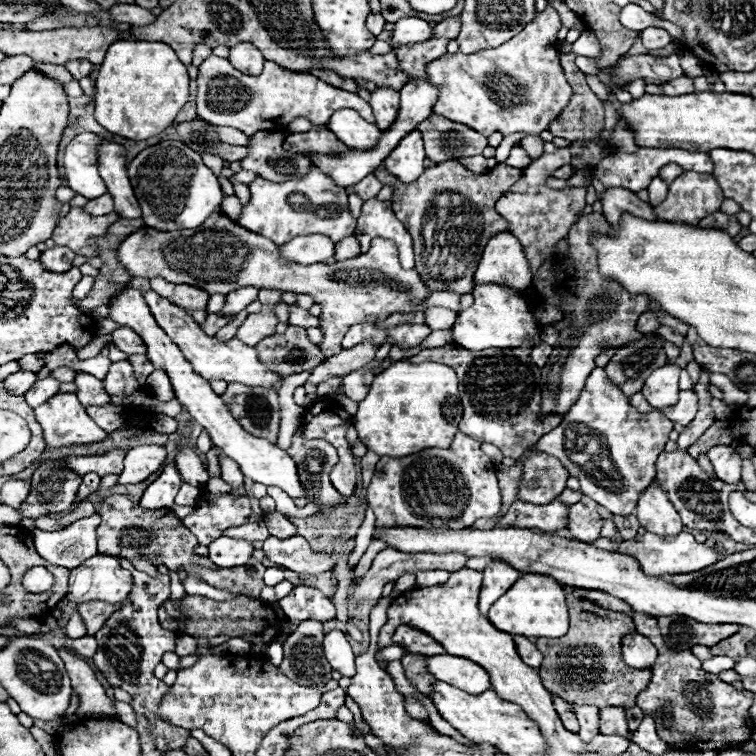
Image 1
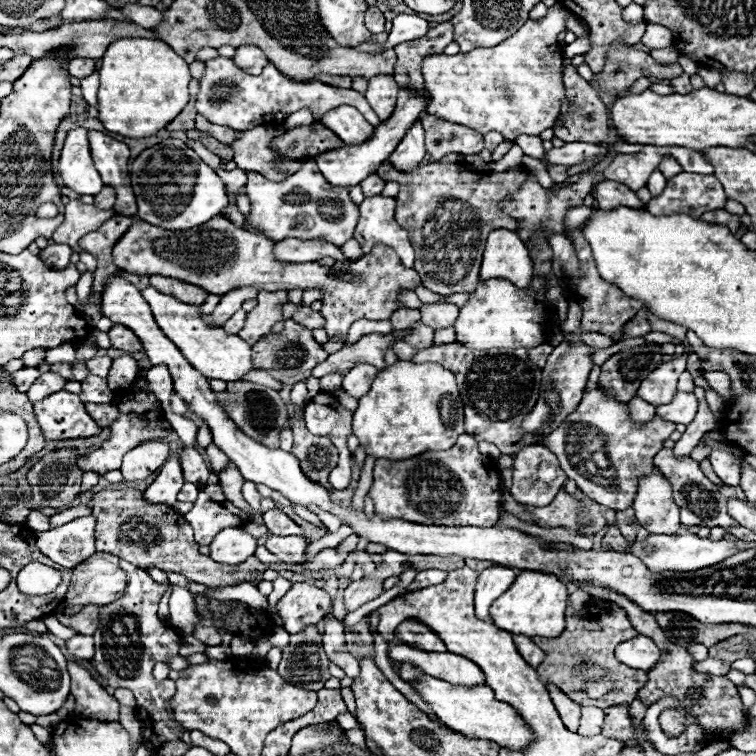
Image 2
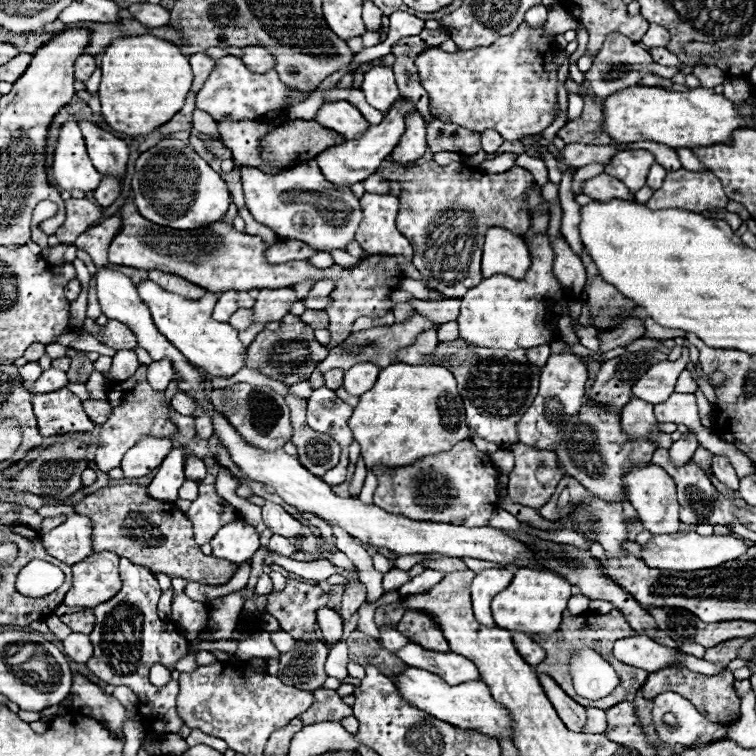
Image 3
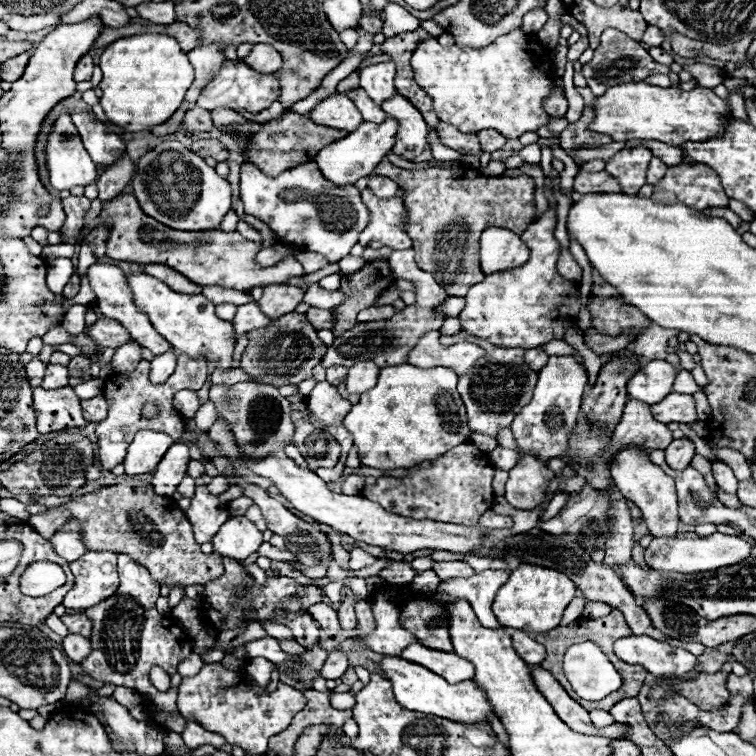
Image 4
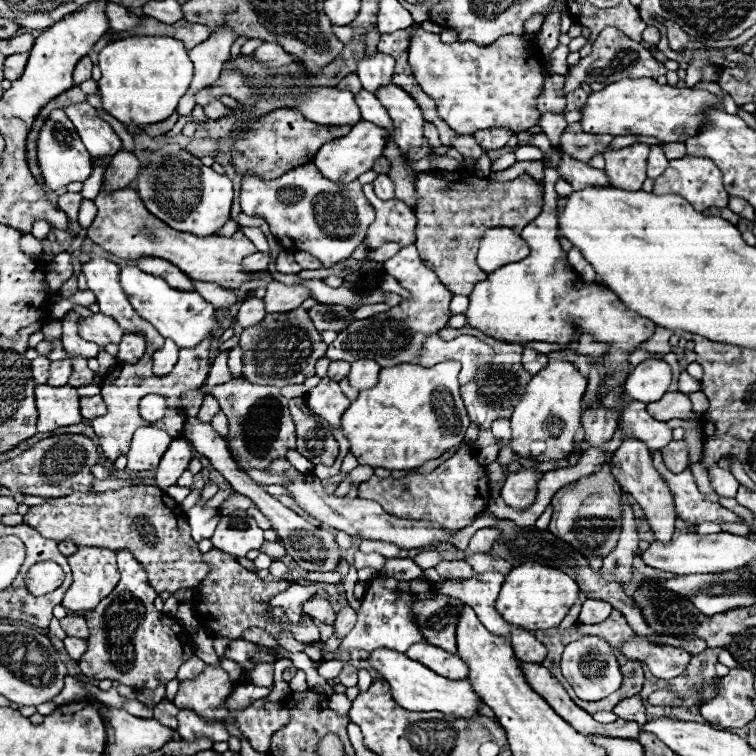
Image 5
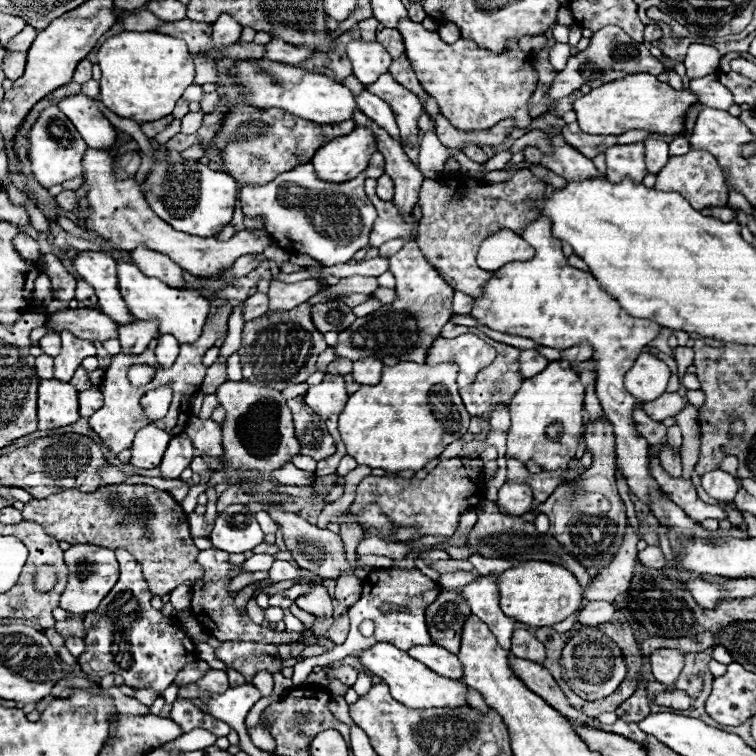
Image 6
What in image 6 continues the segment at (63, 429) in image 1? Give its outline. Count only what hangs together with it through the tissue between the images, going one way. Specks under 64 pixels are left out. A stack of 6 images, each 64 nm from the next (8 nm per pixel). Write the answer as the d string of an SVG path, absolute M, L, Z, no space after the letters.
M54 378L42 380L38 386L38 428L62 428L78 418L78 392L74 386Z

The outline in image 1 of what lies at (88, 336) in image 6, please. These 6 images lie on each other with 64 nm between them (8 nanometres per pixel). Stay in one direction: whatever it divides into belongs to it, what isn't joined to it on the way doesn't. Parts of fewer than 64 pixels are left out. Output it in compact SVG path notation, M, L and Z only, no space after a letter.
M120 326L112 332L112 342L126 354L146 354L146 344L142 342L142 338L126 326Z

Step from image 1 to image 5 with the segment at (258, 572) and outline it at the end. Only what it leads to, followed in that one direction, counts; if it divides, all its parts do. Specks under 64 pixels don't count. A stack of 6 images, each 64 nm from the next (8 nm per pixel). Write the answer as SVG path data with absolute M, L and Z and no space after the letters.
M124 486L120 490L106 490L106 492L72 492L68 496L50 498L44 504L30 506L30 510L24 516L24 522L38 528L42 536L50 536L54 540L74 540L74 544L80 546L130 550L134 558L144 566L148 582L158 594L166 590L174 592L178 588L196 588L208 574L206 564L202 564L202 552L198 550L198 544L190 536L186 514L182 512L176 500L172 500L166 492L162 492L156 486Z

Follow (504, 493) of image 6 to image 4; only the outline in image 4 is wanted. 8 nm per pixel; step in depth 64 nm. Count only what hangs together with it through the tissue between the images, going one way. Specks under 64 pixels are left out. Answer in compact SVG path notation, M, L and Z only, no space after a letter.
M520 452L520 462L510 470L504 498L520 510L536 508L544 500L552 476L554 472L546 468L544 460Z

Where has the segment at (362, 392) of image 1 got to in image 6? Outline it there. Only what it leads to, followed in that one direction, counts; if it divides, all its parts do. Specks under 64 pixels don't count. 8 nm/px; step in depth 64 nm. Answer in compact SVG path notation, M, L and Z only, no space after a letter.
M360 358L354 362L354 380L358 384L378 384L384 364L376 358Z

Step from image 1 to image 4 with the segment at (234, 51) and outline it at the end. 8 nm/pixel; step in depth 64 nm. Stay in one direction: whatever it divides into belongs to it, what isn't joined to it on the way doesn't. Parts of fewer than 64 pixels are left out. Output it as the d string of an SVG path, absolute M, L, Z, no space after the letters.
M254 44L252 52L244 58L244 62L264 74L272 74L282 68L282 56L270 44Z

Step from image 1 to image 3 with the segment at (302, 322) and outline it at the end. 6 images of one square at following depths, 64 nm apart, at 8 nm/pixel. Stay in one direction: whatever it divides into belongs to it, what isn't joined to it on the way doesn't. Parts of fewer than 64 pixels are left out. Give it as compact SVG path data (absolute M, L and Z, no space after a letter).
M306 310L300 318L312 328L328 328L328 314L324 310Z

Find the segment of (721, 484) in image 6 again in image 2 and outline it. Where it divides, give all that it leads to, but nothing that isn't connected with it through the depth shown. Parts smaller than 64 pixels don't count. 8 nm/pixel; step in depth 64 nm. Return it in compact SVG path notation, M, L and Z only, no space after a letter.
M714 450L710 454L710 462L712 462L714 472L720 476L720 480L726 486L738 486L738 482L740 482L740 466L738 466L738 460L730 452Z

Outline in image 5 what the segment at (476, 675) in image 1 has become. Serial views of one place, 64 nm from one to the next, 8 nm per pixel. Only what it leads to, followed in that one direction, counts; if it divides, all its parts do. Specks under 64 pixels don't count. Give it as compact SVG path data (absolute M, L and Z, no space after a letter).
M412 644L406 656L422 662L432 672L446 676L450 680L462 680L468 676L468 666L456 654L450 654L432 644Z

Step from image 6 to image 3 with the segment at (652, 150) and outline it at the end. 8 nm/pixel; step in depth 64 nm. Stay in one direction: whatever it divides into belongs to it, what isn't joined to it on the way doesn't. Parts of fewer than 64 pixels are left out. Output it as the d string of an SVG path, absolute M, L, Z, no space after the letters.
M652 164L652 168L650 168L650 174L648 174L648 186L654 190L654 188L658 188L658 184L662 184L662 180L664 180L664 176L666 176L666 170L660 166L660 164Z

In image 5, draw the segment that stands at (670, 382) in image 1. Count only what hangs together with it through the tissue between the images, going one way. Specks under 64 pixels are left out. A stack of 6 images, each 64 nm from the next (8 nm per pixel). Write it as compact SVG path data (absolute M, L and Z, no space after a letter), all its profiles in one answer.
M650 358L634 366L624 388L632 400L650 404L650 402L658 402L668 392L670 380L672 380L670 366L664 360Z

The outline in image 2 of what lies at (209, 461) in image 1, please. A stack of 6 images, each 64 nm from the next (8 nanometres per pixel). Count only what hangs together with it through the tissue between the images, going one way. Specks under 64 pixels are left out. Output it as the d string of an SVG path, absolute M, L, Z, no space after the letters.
M210 444L210 446L206 448L206 454L208 454L210 462L212 462L212 472L220 472L220 470L230 462L230 458L228 458L216 444Z

